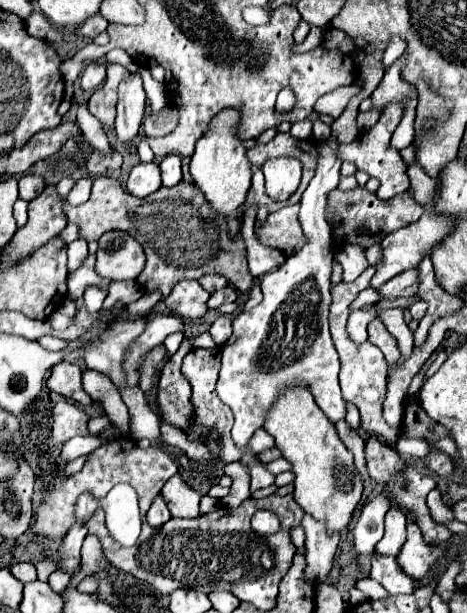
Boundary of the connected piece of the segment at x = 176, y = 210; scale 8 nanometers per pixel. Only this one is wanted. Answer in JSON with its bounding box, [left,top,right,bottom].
[63,177,255,299]

